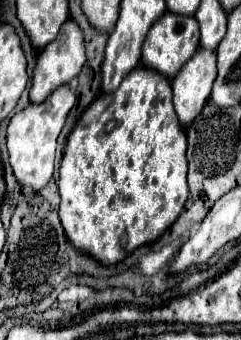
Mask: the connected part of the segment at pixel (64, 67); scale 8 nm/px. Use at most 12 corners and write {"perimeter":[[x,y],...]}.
{"perimeter":[[66,20],[36,58],[30,100],[70,84],[86,62],[80,28]]}

